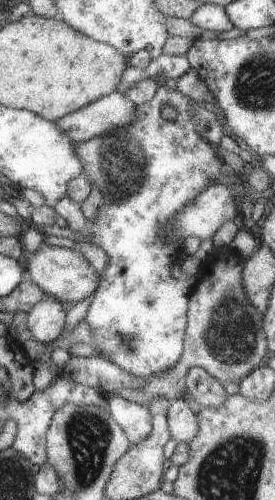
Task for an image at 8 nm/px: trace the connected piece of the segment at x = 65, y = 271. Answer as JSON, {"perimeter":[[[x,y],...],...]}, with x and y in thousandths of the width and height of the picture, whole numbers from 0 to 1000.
{"perimeter":[[[156,486],[135,502],[109,506],[91,534],[105,544],[105,560],[131,564],[164,586],[225,606],[258,602],[276,608],[331,592],[364,574],[364,550],[280,498],[258,502],[255,496]]]}

